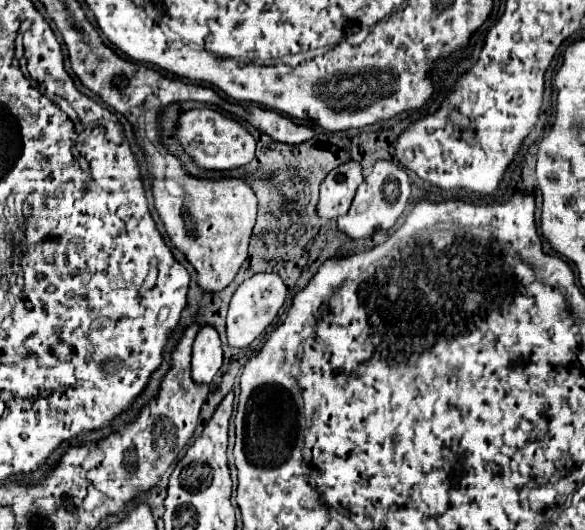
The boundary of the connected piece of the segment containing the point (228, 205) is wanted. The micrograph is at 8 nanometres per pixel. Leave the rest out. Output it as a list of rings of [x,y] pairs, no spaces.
[[[157,142],[157,150],[167,158],[167,174],[163,180],[153,178],[153,182],[151,182],[155,210],[165,226],[171,242],[175,244],[175,248],[179,252],[183,252],[185,258],[189,260],[189,264],[195,268],[199,288],[203,292],[211,292],[211,294],[221,292],[223,288],[229,286],[229,282],[235,278],[235,274],[239,272],[241,264],[247,258],[247,246],[249,246],[249,238],[251,238],[251,230],[253,230],[255,214],[257,214],[257,198],[251,188],[243,188],[243,180],[193,178],[193,176],[185,174],[181,162],[175,156],[171,156],[165,148],[161,148],[159,142]]]

